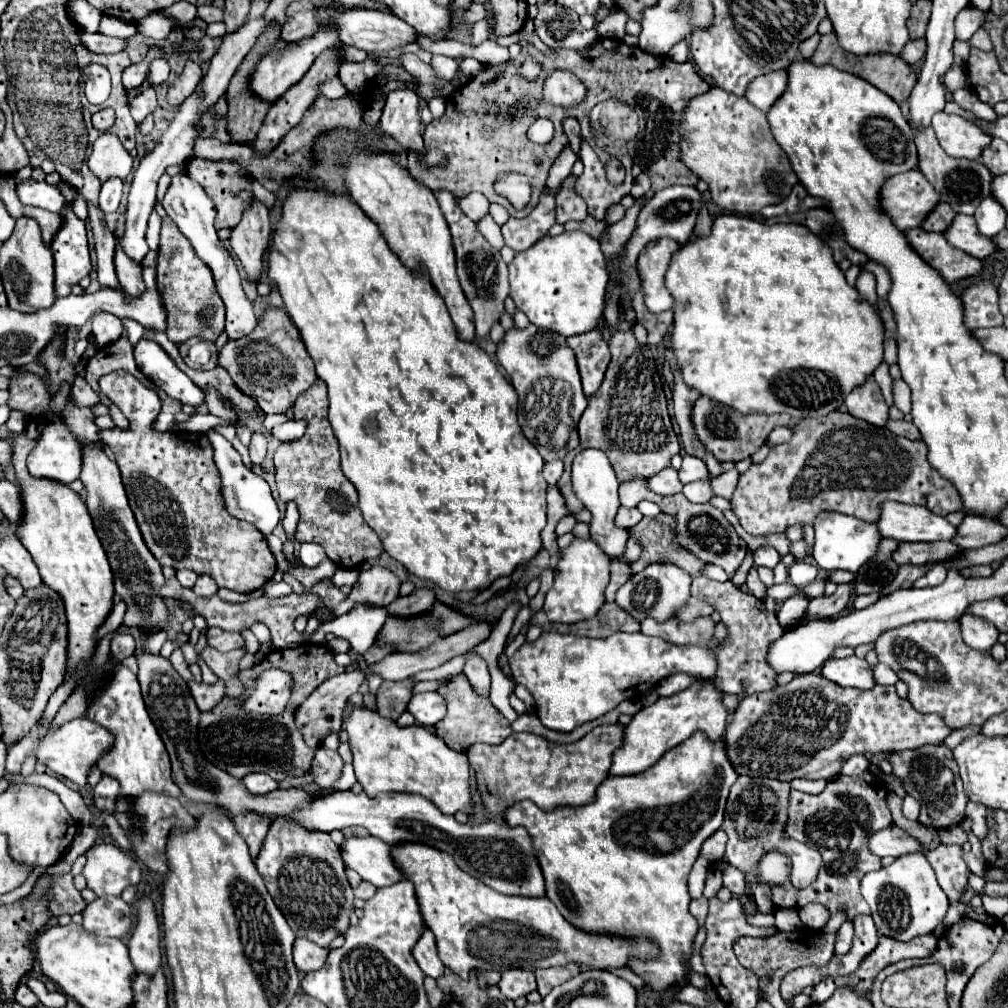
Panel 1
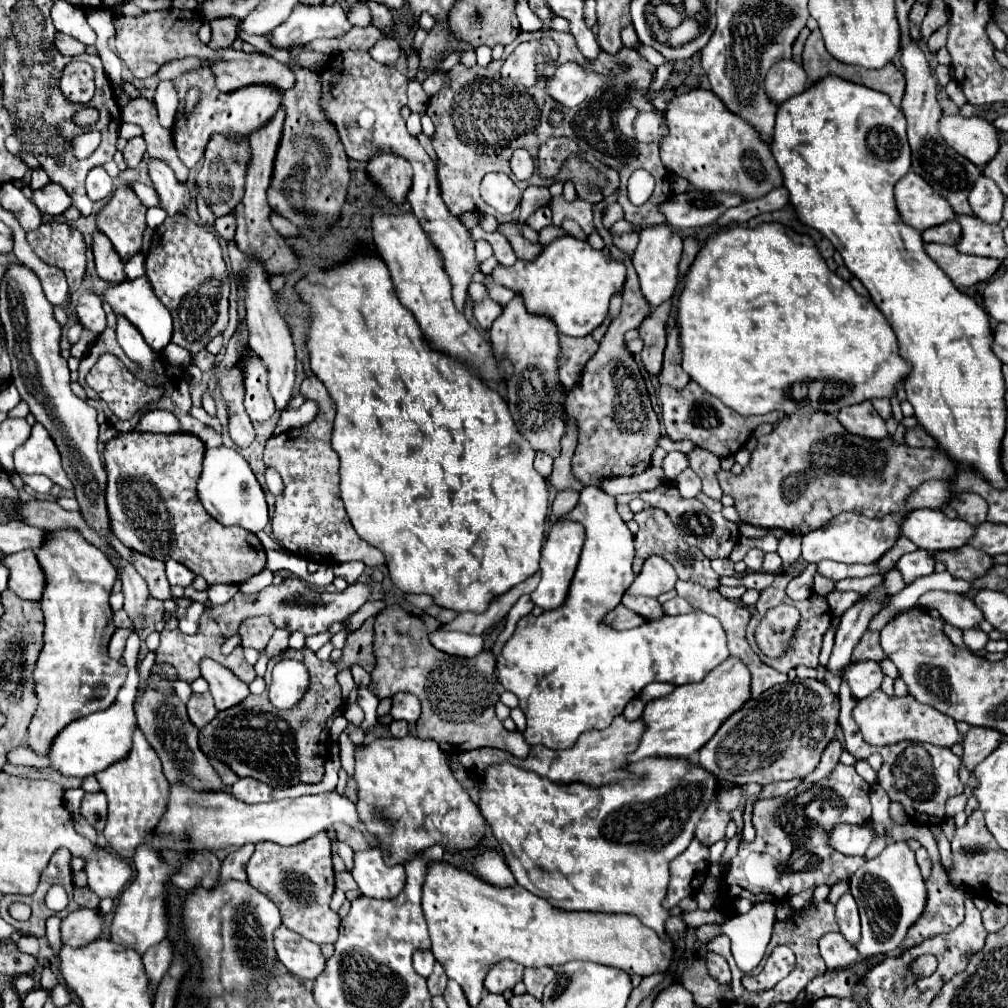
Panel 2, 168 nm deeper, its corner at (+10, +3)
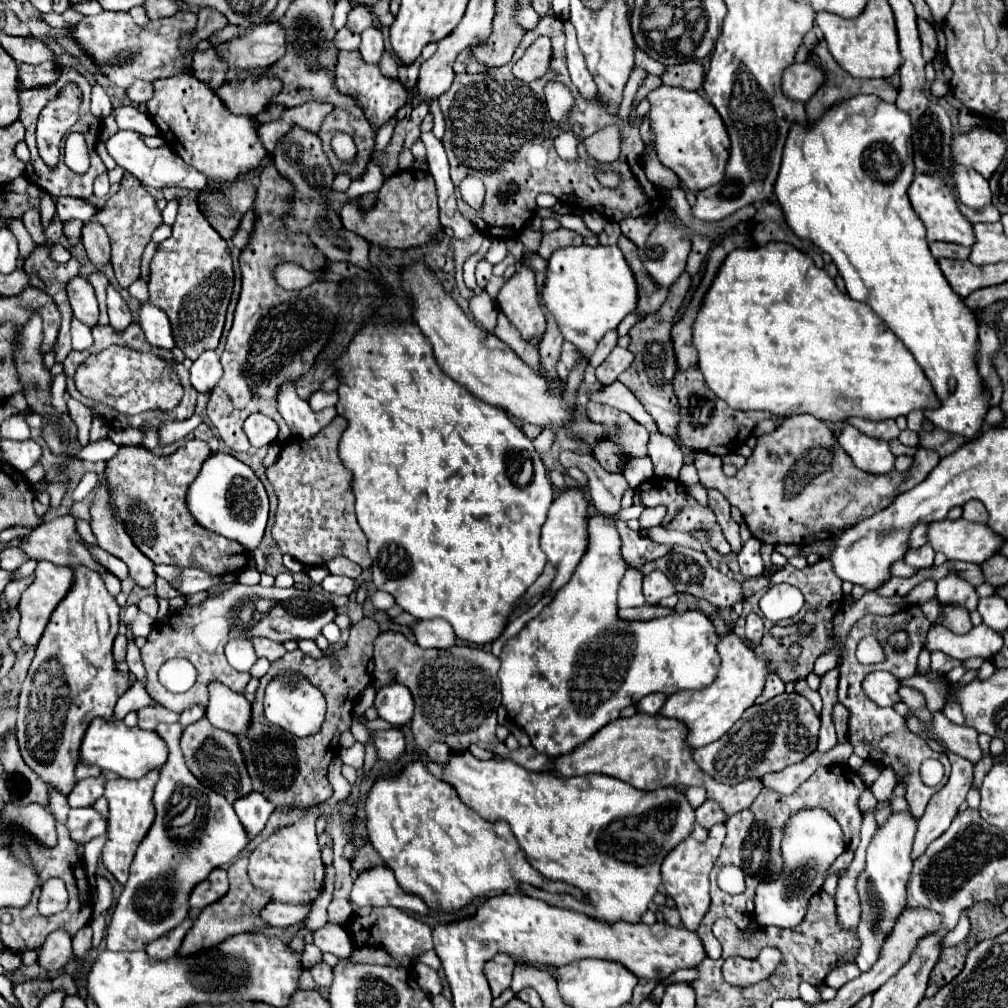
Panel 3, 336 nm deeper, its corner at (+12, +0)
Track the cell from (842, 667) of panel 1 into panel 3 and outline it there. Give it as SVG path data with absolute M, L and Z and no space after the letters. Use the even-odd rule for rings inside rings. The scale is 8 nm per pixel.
M873 672L863 682L865 694L879 706L895 706L901 702L897 694L899 686L899 680L891 672Z

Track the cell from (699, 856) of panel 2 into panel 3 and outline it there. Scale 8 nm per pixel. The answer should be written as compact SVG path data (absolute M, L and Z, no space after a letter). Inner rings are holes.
M713 826L709 830L709 838L711 842L697 842L693 838L685 838L683 842L679 842L663 860L661 864L661 880L663 886L667 890L667 894L675 900L675 908L681 914L681 922L687 930L697 930L703 916L709 910L711 898L709 898L709 872L719 856L719 850L723 846L723 838L725 838L725 826Z

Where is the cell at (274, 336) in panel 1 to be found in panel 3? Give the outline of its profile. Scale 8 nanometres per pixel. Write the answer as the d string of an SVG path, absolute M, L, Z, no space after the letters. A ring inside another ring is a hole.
M251 414L245 420L245 434L247 434L251 446L261 448L261 446L269 446L277 440L279 428L277 428L275 420L271 420L263 414Z

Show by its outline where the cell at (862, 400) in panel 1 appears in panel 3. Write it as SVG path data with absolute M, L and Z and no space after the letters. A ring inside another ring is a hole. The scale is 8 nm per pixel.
M845 426L839 434L839 444L851 456L853 464L867 474L889 474L889 470L893 470L895 456L883 440L867 438L853 426Z

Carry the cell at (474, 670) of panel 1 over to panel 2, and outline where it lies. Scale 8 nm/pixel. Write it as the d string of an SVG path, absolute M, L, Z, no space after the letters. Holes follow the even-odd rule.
M433 631L429 635L433 647L455 657L475 657L483 649L483 637L457 633L457 631Z

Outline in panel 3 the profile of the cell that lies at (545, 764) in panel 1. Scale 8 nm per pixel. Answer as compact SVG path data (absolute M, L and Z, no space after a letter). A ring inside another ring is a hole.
M637 712L631 718L617 718L609 722L589 742L585 742L585 746L577 748L571 754L555 758L553 764L555 772L563 778L583 774L605 774L619 778L635 786L637 790L649 790L649 792L665 786L703 786L709 798L717 800L723 806L727 816L737 814L745 806L749 806L749 802L753 802L763 788L761 778L751 778L735 786L715 782L693 762L691 748L687 746L685 724L675 718L665 718L661 714L651 716L645 712Z

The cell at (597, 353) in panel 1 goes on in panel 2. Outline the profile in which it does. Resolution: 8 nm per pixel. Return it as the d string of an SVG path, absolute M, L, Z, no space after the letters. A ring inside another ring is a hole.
M559 335L559 345L561 345L561 365L559 365L559 377L561 383L571 389L581 373L585 363L595 355L597 351L597 341L591 335L585 337L567 337Z

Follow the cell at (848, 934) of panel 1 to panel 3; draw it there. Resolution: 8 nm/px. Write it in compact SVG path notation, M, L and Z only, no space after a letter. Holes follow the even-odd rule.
M847 962L847 964L841 964L841 966L833 968L829 972L829 976L825 978L825 984L831 986L831 988L835 988L835 990L839 990L845 982L857 978L857 974L861 974L859 968L857 968L857 964L855 962Z

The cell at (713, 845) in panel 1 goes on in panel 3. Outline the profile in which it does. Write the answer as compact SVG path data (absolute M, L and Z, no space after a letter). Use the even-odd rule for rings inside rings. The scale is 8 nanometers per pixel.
M709 798L703 802L701 808L697 808L695 814L697 814L697 822L707 830L717 822L725 822L725 812L721 810L721 806L717 802L713 802Z

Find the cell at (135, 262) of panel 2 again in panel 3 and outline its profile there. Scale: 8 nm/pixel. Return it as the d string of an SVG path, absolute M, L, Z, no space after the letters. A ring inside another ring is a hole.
M137 280L137 282L133 282L131 286L129 286L129 294L135 298L135 300L139 300L139 302L149 302L149 290L147 290L147 282L145 280Z

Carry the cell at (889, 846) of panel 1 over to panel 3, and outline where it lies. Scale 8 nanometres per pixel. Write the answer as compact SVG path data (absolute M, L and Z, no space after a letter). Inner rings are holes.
M805 808L795 812L783 830L781 874L767 884L757 886L755 892L755 920L759 926L793 928L805 918L809 900L821 890L829 866L845 850L845 838L835 818L823 808Z

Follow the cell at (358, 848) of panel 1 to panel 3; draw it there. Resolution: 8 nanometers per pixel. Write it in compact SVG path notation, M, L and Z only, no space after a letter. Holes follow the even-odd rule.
M377 866L359 874L351 890L351 900L357 906L397 906L405 912L419 916L431 914L421 898L407 894L397 884L395 874L385 866Z

